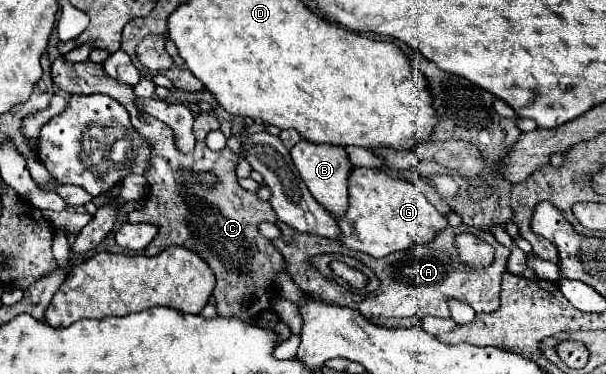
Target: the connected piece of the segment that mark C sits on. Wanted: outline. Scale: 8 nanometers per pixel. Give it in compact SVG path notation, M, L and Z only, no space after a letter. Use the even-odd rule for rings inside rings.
M62 55L54 59L52 63L52 79L54 85L62 91L74 95L92 95L92 93L104 93L114 99L118 99L130 113L132 127L140 133L142 139L146 139L150 147L150 165L144 173L146 181L150 183L150 195L140 211L128 213L128 221L132 223L152 223L158 227L156 239L144 249L144 255L158 255L168 245L184 245L198 253L214 271L216 275L216 289L212 293L218 317L236 317L246 323L270 329L276 333L278 341L290 337L290 327L284 321L268 321L264 319L264 307L272 307L270 289L276 287L276 277L280 273L286 273L284 257L276 247L272 247L272 241L266 239L258 225L264 221L276 223L278 217L272 211L272 205L268 201L262 201L256 193L246 191L236 181L236 155L228 151L226 147L222 151L212 151L206 147L204 137L208 131L218 129L218 121L208 115L200 113L194 121L194 137L196 147L188 155L182 151L176 151L176 137L172 135L172 129L168 129L166 123L160 123L156 117L150 117L134 107L134 93L132 87L114 81L112 77L102 71L100 63L68 63ZM190 171L212 171L218 175L220 185L212 191L202 189L190 179Z

